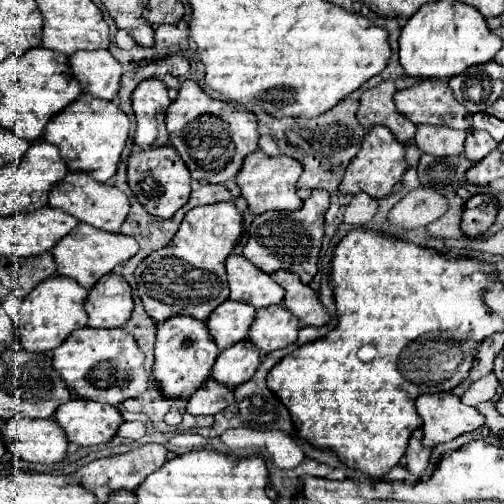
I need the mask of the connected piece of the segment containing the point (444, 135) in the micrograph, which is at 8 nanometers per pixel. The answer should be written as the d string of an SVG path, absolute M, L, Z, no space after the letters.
M421 124L421 126L417 126L417 132L415 132L415 144L425 154L457 156L463 152L465 136L467 136L467 132L463 132L463 130Z

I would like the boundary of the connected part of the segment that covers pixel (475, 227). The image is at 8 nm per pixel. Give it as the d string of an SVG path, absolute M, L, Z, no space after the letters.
M487 200L473 210L463 210L461 230L469 238L483 236L491 228L491 224L495 222L495 216L497 216L497 208Z

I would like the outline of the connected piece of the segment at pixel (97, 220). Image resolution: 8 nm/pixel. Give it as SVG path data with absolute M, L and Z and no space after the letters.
M69 172L61 182L57 182L49 190L49 206L61 208L63 212L71 214L79 222L85 222L89 226L95 226L95 228L107 230L107 232L119 232L119 228L129 212L129 200L119 188L97 182L91 176L79 174L79 172L73 172L73 174Z

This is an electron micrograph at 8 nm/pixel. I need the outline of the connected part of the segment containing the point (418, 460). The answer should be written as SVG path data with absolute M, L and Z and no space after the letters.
M417 428L417 432L411 434L409 446L407 446L407 452L405 452L405 466L407 466L407 470L419 478L425 472L427 464L429 464L429 454L431 454L431 450L423 448L423 444L421 444L421 430Z

